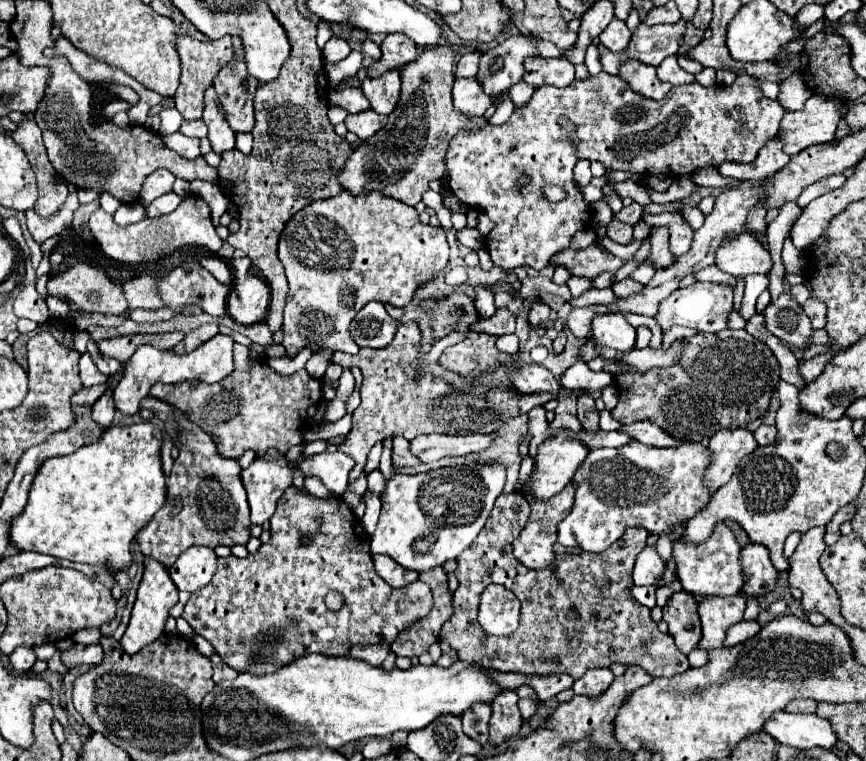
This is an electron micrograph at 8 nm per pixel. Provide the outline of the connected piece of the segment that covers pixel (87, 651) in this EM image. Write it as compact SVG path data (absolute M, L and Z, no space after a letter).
M74 645L74 649L62 653L62 661L68 667L78 667L78 665L98 665L102 663L102 647L100 645Z

